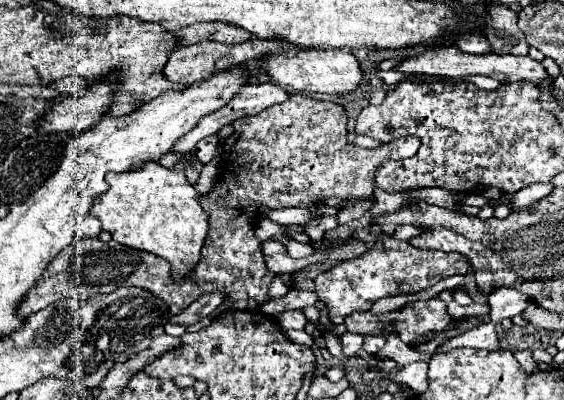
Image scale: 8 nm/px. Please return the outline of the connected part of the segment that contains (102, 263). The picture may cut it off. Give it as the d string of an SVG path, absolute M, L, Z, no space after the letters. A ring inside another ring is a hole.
M292 94L284 104L266 108L264 112L260 112L256 116L236 120L232 124L232 128L238 138L232 144L232 148L220 156L220 162L218 162L220 172L218 172L214 188L206 196L200 196L200 204L202 204L204 212L208 214L210 230L208 230L208 236L206 236L206 242L202 248L200 262L194 266L190 276L174 278L170 262L160 256L156 258L152 252L134 250L134 248L116 244L114 240L104 244L98 238L82 236L82 238L76 238L72 248L64 250L54 260L52 268L48 268L48 272L44 274L44 280L40 280L40 284L36 284L36 288L32 288L32 296L28 296L28 300L24 300L24 316L30 316L32 312L38 312L38 310L54 304L56 300L66 300L66 298L86 300L94 294L112 292L118 286L148 288L150 292L154 292L168 304L170 314L178 314L180 310L188 308L202 294L212 294L212 292L220 292L224 296L230 296L234 292L246 292L250 298L254 298L262 304L268 300L266 288L268 288L274 272L270 272L266 268L266 258L262 254L262 242L254 236L256 224L260 222L260 216L262 216L260 206L264 206L264 208L286 208L286 206L310 208L310 206L322 204L326 198L342 198L342 200L368 198L374 192L374 176L376 176L378 168L382 166L382 162L396 160L396 158L410 158L416 154L416 150L420 146L420 140L416 136L406 136L406 138L392 140L376 150L360 148L360 146L348 142L346 114L340 104L308 98L304 94Z

